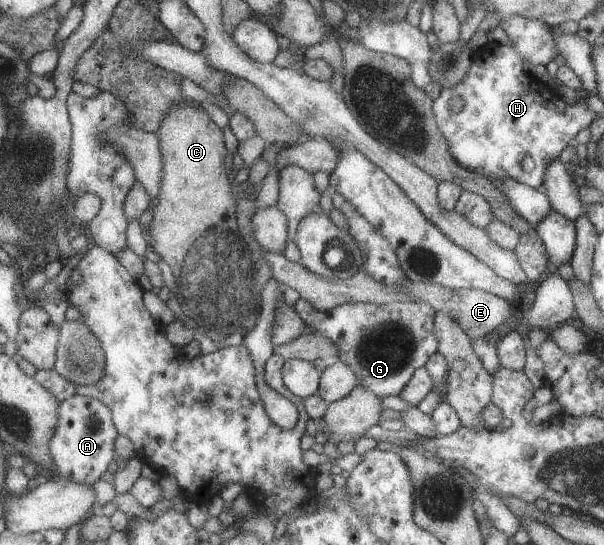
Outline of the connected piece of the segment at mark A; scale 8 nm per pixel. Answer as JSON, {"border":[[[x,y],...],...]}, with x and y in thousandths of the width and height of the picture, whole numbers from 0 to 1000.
{"border":[[[126,725],[101,736],[98,776],[91,782],[91,798],[83,817],[96,870],[118,884],[152,892],[180,862],[180,851],[190,846],[190,807],[197,798],[184,749],[167,734]]]}

